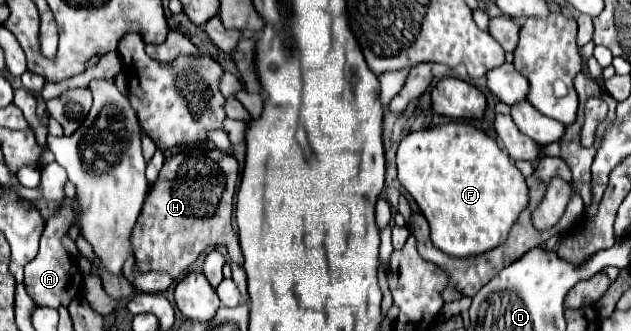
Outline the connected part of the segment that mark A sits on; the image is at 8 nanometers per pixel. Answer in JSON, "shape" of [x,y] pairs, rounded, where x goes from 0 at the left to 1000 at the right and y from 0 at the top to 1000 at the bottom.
{"shape":[[[98,622],[92,634],[92,647],[73,671],[70,707],[63,719],[63,755],[60,755],[57,779],[51,792],[44,792],[41,810],[38,810],[38,864],[41,864],[44,888],[57,906],[60,924],[79,924],[79,931],[108,924],[111,906],[127,876],[132,837],[128,837],[125,819],[116,831],[111,828],[114,795],[120,804],[122,798],[108,773],[108,761],[95,737],[95,719],[108,701],[108,689],[111,689],[114,671],[117,671],[117,634],[111,622]]]}

